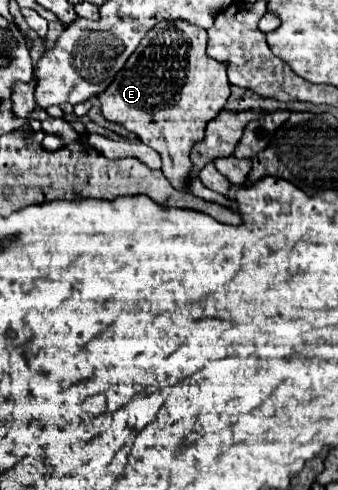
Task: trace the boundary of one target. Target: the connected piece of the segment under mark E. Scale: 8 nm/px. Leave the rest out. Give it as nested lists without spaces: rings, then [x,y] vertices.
[[[162,21],[150,29],[150,33],[140,41],[136,51],[130,55],[126,65],[114,77],[104,93],[98,95],[102,115],[134,133],[142,143],[150,145],[162,157],[162,173],[172,183],[174,189],[184,189],[190,181],[192,161],[190,151],[192,147],[202,141],[204,127],[212,121],[226,105],[230,97],[230,83],[226,77],[226,65],[210,59],[206,55],[206,41],[208,35],[204,29],[196,29],[186,21]]]

